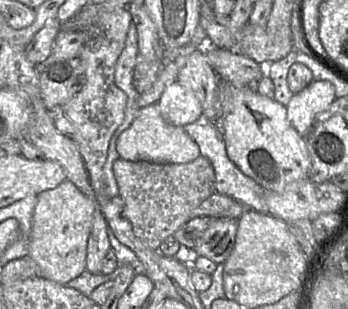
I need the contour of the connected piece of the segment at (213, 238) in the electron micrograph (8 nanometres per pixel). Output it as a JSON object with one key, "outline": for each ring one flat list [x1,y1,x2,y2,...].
{"outline":[[213,218,194,250,216,264,225,262,234,248,237,228,238,219]]}

